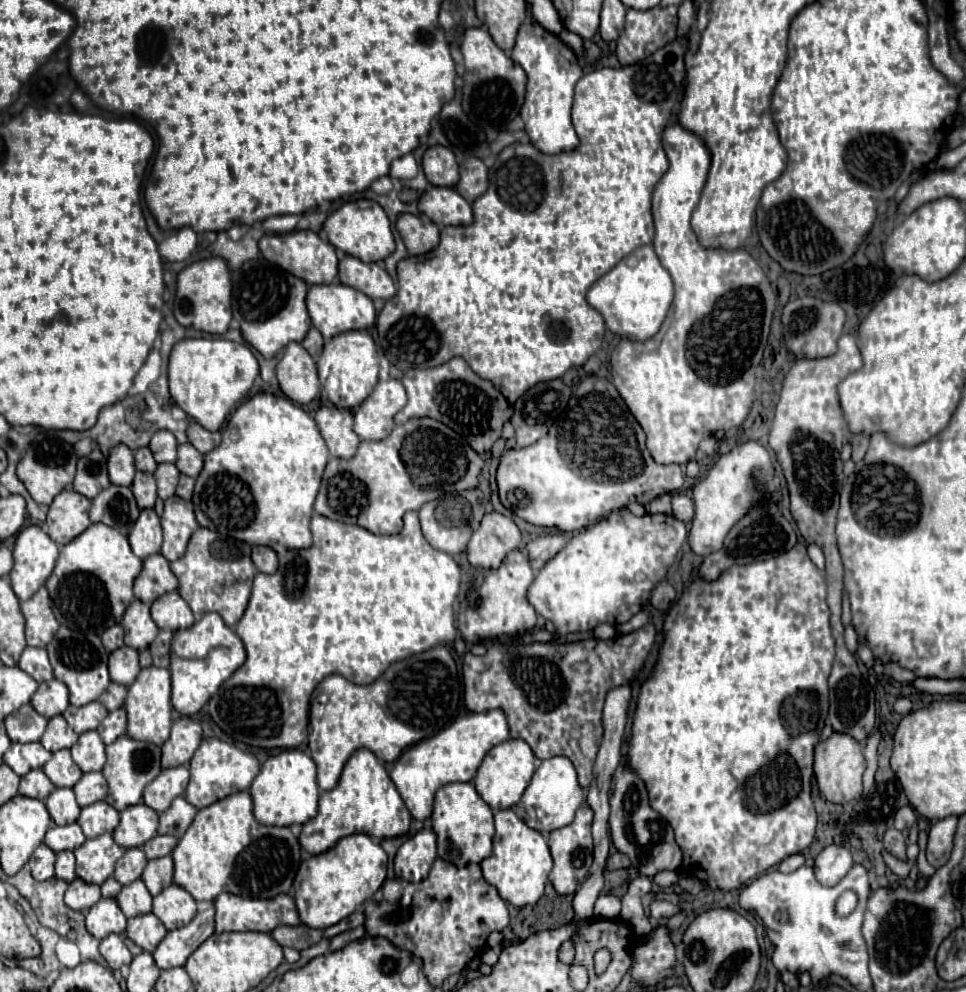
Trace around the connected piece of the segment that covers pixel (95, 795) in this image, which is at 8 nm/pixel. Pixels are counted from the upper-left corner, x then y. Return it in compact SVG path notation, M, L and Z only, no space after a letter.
M86 772L72 790L76 792L78 804L84 808L84 806L104 800L108 794L108 784L102 772Z

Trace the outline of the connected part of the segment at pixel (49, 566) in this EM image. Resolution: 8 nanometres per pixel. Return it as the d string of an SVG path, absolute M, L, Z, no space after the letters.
M36 524L20 530L14 546L14 568L10 572L12 590L20 600L32 598L48 580L58 558L58 544Z

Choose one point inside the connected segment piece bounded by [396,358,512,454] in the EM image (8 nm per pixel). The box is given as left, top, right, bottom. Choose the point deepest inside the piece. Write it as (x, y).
(451, 393)

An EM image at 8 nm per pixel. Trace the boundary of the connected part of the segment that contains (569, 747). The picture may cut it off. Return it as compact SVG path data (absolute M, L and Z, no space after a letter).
M644 624L640 630L616 636L610 640L584 640L578 644L494 644L484 656L464 656L464 702L472 712L486 712L502 708L508 716L512 738L522 738L534 752L536 758L546 760L552 756L566 756L572 760L578 772L580 786L586 790L592 784L592 764L602 742L602 708L608 690L622 686L634 678L642 668L648 652L654 646L656 630L652 624Z

